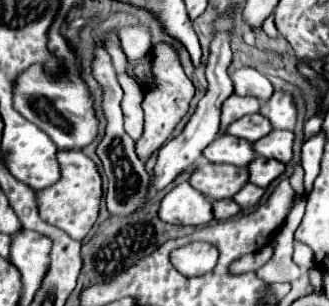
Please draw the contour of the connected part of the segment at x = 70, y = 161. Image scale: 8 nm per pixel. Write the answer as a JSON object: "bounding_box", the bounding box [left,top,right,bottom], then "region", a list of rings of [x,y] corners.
{"bounding_box":[36,150,102,240],"region":[[[58,150],[56,154],[60,164],[60,180],[48,188],[36,190],[36,206],[40,218],[52,226],[58,226],[74,240],[82,240],[92,224],[98,218],[98,206],[102,196],[102,178],[96,170],[96,164],[86,158],[80,150]]]}

